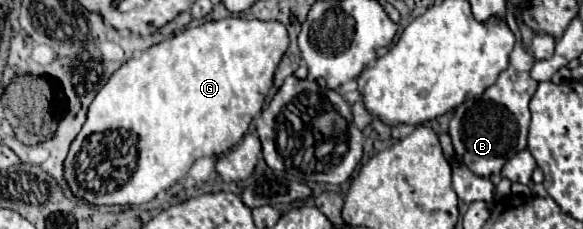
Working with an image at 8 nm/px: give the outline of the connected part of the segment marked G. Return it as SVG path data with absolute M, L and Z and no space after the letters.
M230 16L180 30L172 38L132 56L96 94L82 130L70 144L64 160L64 180L72 194L96 206L144 204L184 178L198 158L230 150L242 140L250 120L262 110L274 70L288 50L288 42L286 26L280 22Z

